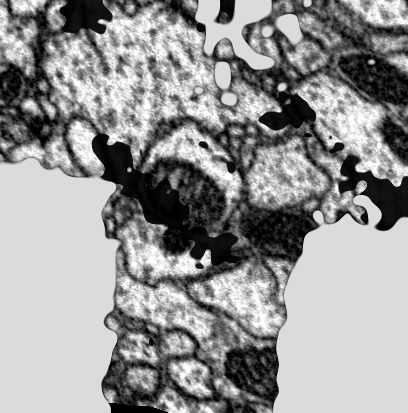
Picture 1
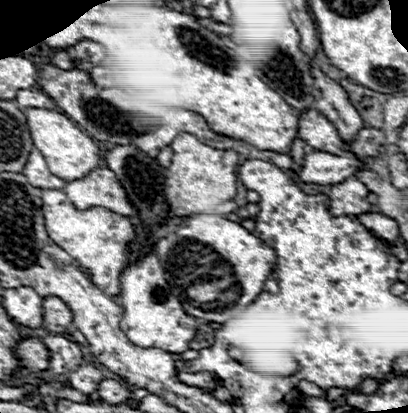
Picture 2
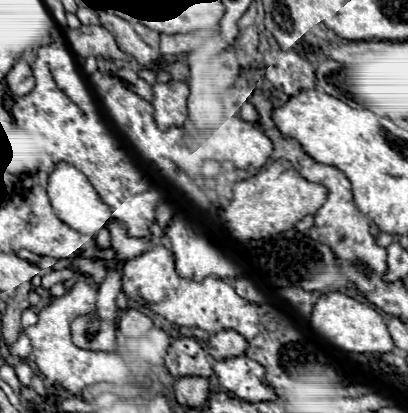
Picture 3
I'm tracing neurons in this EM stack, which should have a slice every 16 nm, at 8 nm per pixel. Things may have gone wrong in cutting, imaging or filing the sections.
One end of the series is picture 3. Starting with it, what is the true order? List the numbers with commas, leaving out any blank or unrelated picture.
3, 1, 2

